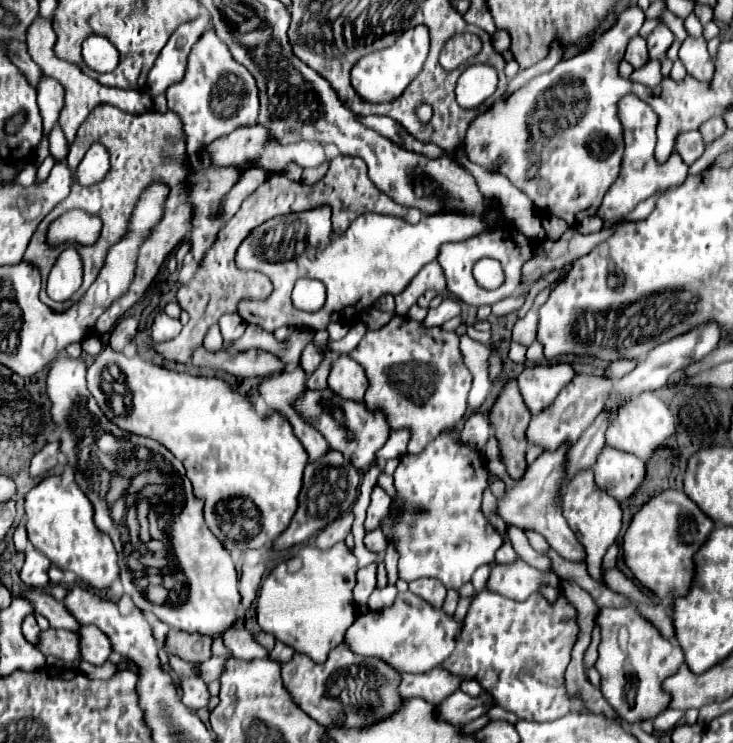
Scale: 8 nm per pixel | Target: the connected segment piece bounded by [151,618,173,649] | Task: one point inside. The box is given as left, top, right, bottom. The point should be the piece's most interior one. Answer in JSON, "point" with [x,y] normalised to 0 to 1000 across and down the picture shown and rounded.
{"point":[217,845]}

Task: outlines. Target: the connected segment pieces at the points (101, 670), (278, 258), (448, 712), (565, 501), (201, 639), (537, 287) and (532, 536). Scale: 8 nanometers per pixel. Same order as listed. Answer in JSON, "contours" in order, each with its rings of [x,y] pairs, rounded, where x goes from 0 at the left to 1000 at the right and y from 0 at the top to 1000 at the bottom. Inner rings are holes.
{"contours":[[[[112,888],[112,894],[109,894],[106,899],[109,899],[109,904],[115,904],[120,913],[134,913],[134,915],[150,915],[150,913],[161,904],[158,894],[153,894],[153,891],[145,891],[145,894],[139,894],[139,896],[128,896],[128,894],[120,894],[120,891]]],[[[450,277],[377,291],[347,307],[336,326],[327,328],[322,358],[352,363],[374,382],[368,404],[330,404],[325,409],[325,423],[338,436],[352,436],[366,447],[374,447],[382,439],[445,444],[447,433],[483,428],[524,396],[546,396],[584,353],[595,350],[598,334],[606,326],[628,326],[663,307],[658,293],[619,293],[619,288],[589,288],[578,291],[570,301],[557,301],[540,291],[497,285],[467,318],[461,318],[453,310],[450,291]],[[355,323],[357,345],[349,345],[347,331],[352,331]],[[407,374],[431,374],[445,385],[447,401],[439,417],[409,420],[398,412],[396,396]]],[[[622,929],[619,934],[614,934],[598,953],[595,961],[598,966],[614,972],[617,977],[630,977],[644,972],[647,966],[663,961],[663,956],[671,950],[674,945],[668,945],[668,934],[658,931],[655,939],[641,939],[638,934],[633,934],[630,929]]],[[[794,633],[772,649],[769,668],[767,668],[767,686],[772,692],[772,700],[775,700],[778,711],[786,719],[786,724],[799,738],[802,773],[810,781],[819,781],[819,775],[821,775],[821,751],[824,751],[827,740],[838,732],[838,727],[843,724],[846,711],[849,711],[846,676],[840,670],[835,670],[827,659],[813,654],[808,633]]],[[[232,848],[232,853],[229,853],[229,875],[254,891],[281,891],[289,883],[289,875],[286,875],[289,864],[292,864],[292,859],[278,856],[278,853],[254,853],[248,848]]],[[[765,362],[754,363],[745,371],[737,374],[737,377],[734,377],[734,380],[731,380],[726,385],[722,396],[718,400],[716,408],[707,420],[707,425],[709,429],[714,428],[719,423],[719,420],[724,416],[729,401],[733,398],[734,393],[745,388],[748,382],[752,382],[753,380],[759,378],[765,371],[765,369],[767,369]]],[[[722,715],[718,716],[722,732],[733,743],[745,743],[748,740],[748,729],[745,725],[735,717]]]]}

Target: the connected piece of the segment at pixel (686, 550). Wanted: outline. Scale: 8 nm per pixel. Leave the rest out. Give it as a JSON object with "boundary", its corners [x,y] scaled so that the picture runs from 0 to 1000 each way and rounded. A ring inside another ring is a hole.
{"boundary":[[[906,659],[887,670],[865,694],[851,719],[851,754],[870,783],[887,791],[903,810],[930,805],[941,797],[950,775],[947,748],[966,727],[971,700],[928,659]]]}

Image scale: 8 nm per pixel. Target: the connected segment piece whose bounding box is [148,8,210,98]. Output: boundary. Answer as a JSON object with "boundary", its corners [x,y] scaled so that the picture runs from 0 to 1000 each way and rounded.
{"boundary":[[[276,11],[267,27],[259,27],[237,40],[237,46],[216,73],[213,86],[202,100],[202,116],[205,116],[202,124],[207,132],[224,127],[232,113],[240,113],[251,105],[256,73],[262,62],[270,57],[270,51],[278,46],[284,32],[286,32],[286,19]]]}

